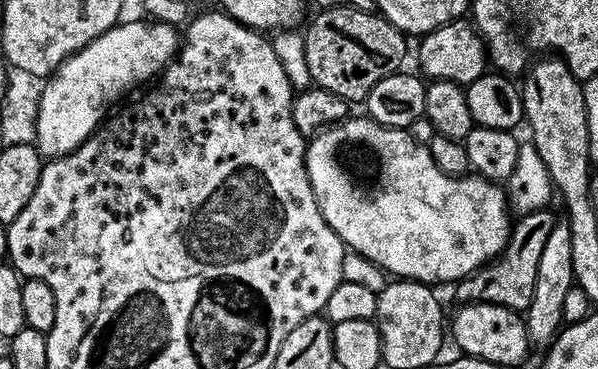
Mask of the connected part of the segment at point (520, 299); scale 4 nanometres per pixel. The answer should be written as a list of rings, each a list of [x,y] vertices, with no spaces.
[[[545,210],[519,217],[511,225],[508,245],[504,247],[504,251],[495,260],[491,260],[489,264],[455,285],[455,303],[497,304],[503,308],[512,308],[518,313],[527,310],[532,301],[534,282],[538,274],[538,254],[542,254],[542,246],[546,246],[546,237],[557,221],[557,217],[551,216],[550,213],[551,211]]]

